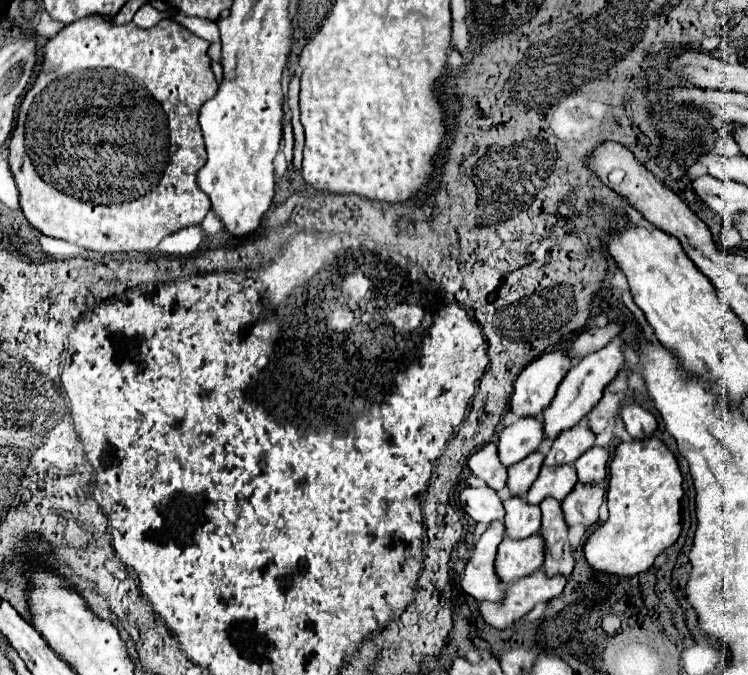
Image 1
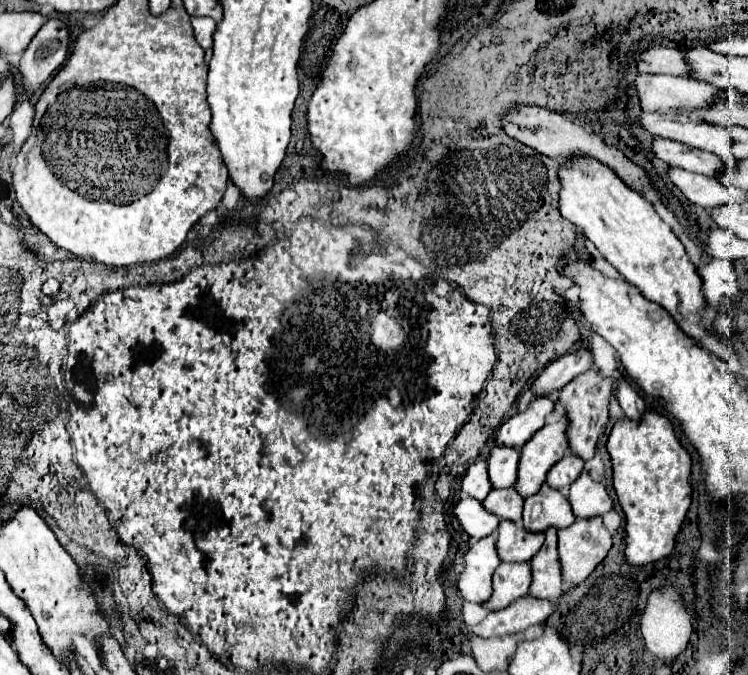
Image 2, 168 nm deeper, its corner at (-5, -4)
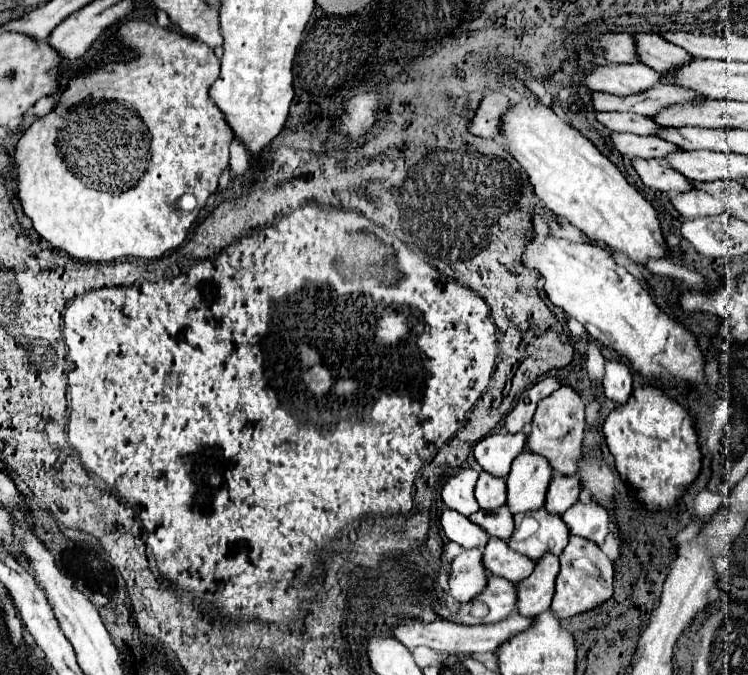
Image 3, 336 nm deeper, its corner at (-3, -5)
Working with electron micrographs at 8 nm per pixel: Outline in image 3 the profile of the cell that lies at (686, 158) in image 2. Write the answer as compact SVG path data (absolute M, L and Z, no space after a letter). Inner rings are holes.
M611 133L609 135L615 149L621 153L621 155L627 155L627 157L643 157L643 159L657 159L657 161L663 161L667 153L675 151L677 145L665 141L665 139L659 139L659 137L653 137L653 135L633 135L633 133Z

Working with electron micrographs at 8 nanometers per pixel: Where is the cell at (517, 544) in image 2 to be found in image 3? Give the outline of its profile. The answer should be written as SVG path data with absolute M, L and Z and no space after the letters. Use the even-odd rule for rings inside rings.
M489 539L483 549L483 565L491 575L503 577L515 585L527 579L535 567L533 561L521 553L511 551L509 545L501 539Z

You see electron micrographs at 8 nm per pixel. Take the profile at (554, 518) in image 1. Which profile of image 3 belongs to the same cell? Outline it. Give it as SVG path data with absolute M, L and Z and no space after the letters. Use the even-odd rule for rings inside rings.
M555 555L543 557L533 573L517 585L517 611L523 617L535 617L549 609L559 573L559 559Z

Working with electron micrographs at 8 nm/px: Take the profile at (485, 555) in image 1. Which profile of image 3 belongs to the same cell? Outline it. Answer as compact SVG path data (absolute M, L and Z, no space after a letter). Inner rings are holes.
M479 549L463 551L451 563L451 575L447 581L447 593L459 603L465 603L477 597L487 583L487 571L481 561Z

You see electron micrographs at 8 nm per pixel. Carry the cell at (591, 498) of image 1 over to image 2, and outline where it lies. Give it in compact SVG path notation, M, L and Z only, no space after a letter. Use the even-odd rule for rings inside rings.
M593 516L593 520L575 520L575 524L559 530L557 534L563 580L571 586L581 584L611 548L611 534L607 532L601 516Z

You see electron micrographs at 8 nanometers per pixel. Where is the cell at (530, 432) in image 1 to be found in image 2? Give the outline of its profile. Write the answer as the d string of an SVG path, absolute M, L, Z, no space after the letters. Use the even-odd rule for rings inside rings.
M495 446L489 458L489 478L493 488L507 488L515 484L515 472L519 464L519 448L503 448Z

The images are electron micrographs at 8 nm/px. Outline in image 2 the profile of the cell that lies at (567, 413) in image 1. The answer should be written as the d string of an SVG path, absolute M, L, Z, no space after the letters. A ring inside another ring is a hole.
M561 418L555 424L545 424L521 450L517 490L523 498L539 492L549 468L559 462L567 448L567 420Z

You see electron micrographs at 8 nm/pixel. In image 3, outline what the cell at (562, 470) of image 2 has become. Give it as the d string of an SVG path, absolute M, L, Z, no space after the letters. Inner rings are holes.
M555 475L547 489L547 499L545 499L547 513L563 515L571 505L579 501L579 491L581 491L581 485L575 475L573 477Z

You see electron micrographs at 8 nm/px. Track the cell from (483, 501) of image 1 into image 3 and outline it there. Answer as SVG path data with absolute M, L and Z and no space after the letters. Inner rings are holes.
M445 509L443 515L441 515L441 527L443 527L443 533L449 541L461 545L463 549L473 549L477 545L485 545L489 541L487 533L471 523L467 517L463 517L461 513L457 511L451 511L451 509Z

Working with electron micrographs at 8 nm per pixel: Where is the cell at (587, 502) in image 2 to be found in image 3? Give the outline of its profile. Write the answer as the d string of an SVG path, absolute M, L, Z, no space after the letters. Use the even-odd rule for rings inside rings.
M575 503L569 511L561 515L565 525L569 527L571 535L595 541L597 545L603 545L607 533L609 533L609 515L607 511L597 503Z

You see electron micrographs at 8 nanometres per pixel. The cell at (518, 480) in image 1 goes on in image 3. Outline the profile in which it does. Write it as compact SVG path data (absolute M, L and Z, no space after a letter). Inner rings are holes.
M505 505L497 511L491 511L491 513L477 511L469 519L473 519L473 523L481 525L481 529L485 529L485 533L489 537L497 537L497 539L507 541L513 535L513 517Z

